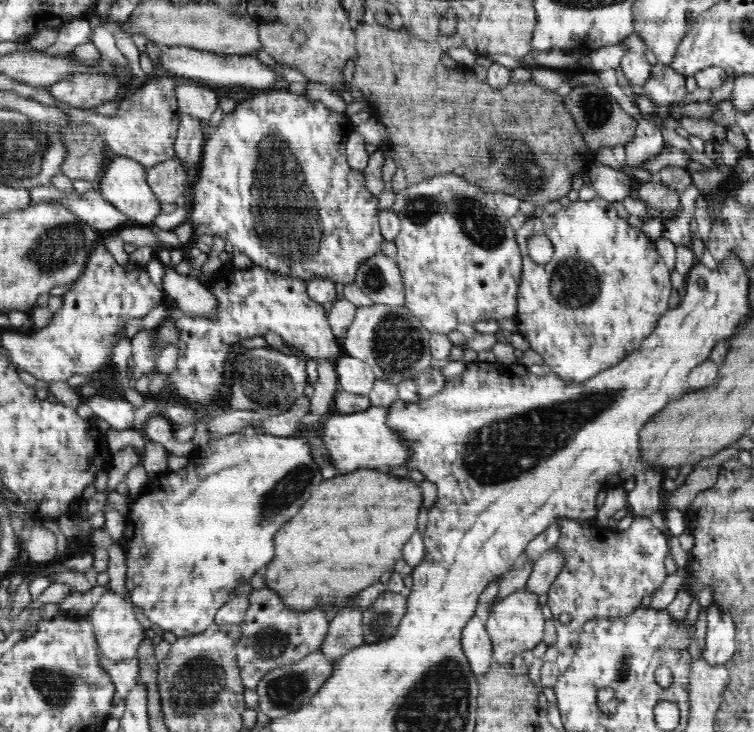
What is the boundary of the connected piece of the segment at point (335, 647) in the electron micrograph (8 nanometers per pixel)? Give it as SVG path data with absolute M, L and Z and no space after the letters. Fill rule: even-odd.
M359 606L340 609L330 622L328 635L320 644L320 650L331 660L339 661L350 650L364 644L362 629L363 610Z

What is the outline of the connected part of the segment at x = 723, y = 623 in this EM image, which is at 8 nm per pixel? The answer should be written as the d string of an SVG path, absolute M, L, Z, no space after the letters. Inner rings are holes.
M710 604L708 607L708 630L706 646L702 652L705 664L726 665L736 654L736 626L728 609Z

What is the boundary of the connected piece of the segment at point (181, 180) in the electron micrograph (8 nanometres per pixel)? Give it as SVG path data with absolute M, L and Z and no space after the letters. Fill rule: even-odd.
M179 158L147 167L147 182L156 200L175 203L188 186L188 174Z

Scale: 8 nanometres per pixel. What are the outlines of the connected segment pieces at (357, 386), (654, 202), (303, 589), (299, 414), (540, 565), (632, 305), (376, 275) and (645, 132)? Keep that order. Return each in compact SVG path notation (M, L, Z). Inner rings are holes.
M344 353L334 363L341 390L360 396L373 390L377 378L367 362Z
M658 179L642 183L638 188L638 200L642 200L652 211L675 211L680 209L680 195Z
M362 468L351 473L337 474L330 479L322 479L307 493L310 498L304 501L304 504L298 508L296 516L292 517L290 522L286 522L278 532L276 532L276 540L274 540L274 550L276 556L266 566L265 584L267 588L272 588L276 595L280 597L281 603L288 609L296 610L298 613L314 611L321 605L342 605L344 600L358 594L358 592L368 589L368 586L373 586L375 582L380 580L380 576L384 572L393 571L396 561L403 558L403 548L410 537L417 531L417 516L423 505L423 498L418 483L410 478L398 478L392 476L383 469Z
M304 394L286 412L270 416L262 422L256 422L253 425L254 429L260 429L260 431L274 436L296 437L296 434L298 434L298 421L309 412L309 406L310 402Z
M554 546L542 553L542 556L532 566L532 572L530 572L530 578L524 590L539 596L546 593L552 587L556 576L560 574L562 566L564 566L564 553L558 547Z
M595 197L589 201L581 201L580 199L572 201L569 206L557 210L555 215L543 214L541 217L527 217L523 231L515 230L515 239L516 243L520 243L523 266L517 294L517 314L514 316L518 332L528 340L530 348L542 355L547 370L559 376L565 382L584 382L596 376L596 374L600 374L602 370L608 370L608 368L616 366L620 360L624 360L636 348L640 348L642 341L656 328L662 315L669 311L669 298L673 289L671 270L662 261L655 242L648 238L642 229L635 229L625 218L618 216L614 204L602 197ZM534 230L545 234L554 245L554 256L546 265L535 264L529 256L527 241L530 231Z
M386 252L374 254L359 265L355 283L376 303L402 306L405 304L405 286L397 263Z
M644 115L637 119L634 139L623 148L623 161L628 166L640 168L640 165L652 156L656 156L665 146L664 126L655 116Z

